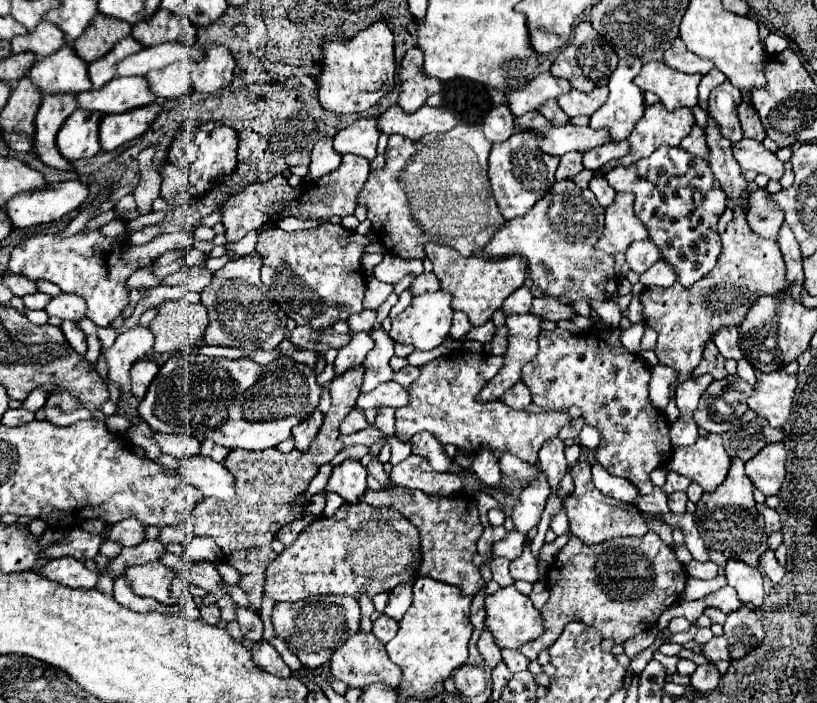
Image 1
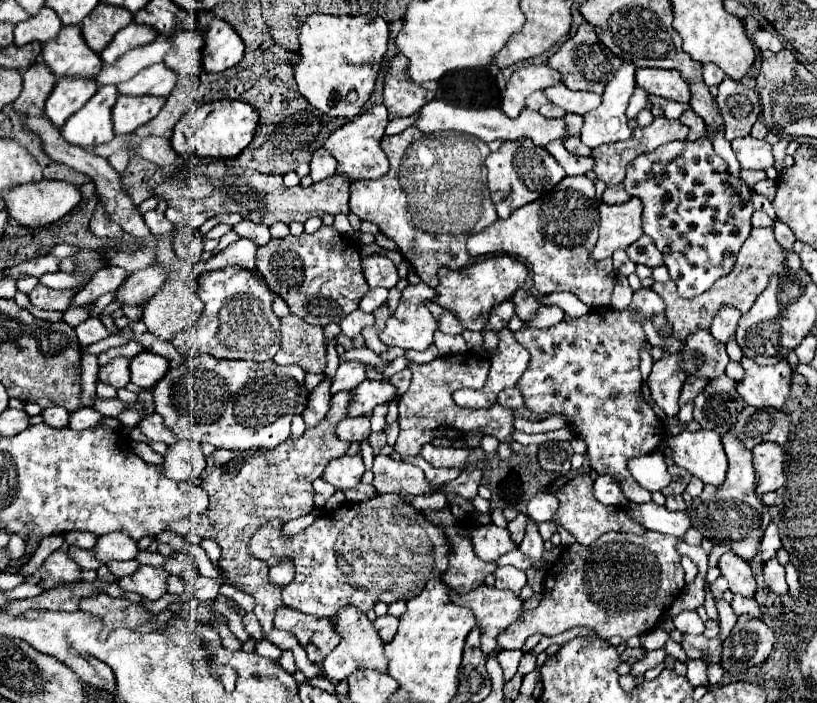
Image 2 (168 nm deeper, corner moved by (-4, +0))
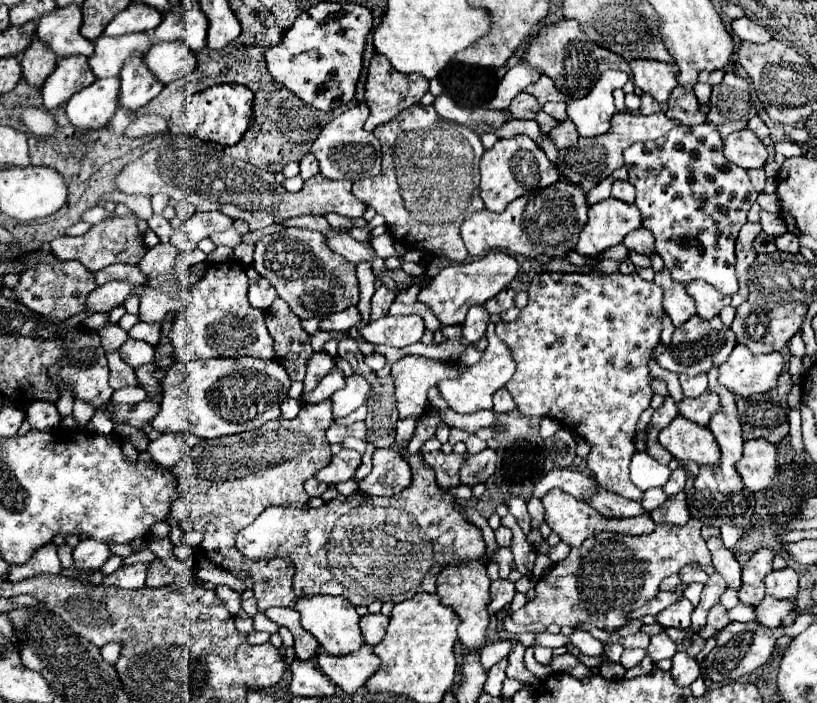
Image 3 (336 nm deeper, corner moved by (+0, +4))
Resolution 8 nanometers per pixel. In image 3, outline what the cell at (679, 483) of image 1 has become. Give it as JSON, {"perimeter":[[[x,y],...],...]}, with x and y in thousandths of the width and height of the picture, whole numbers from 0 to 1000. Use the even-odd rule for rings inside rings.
{"perimeter":[[[827,666],[827,669],[823,671],[823,677],[820,677],[820,683],[810,691],[810,697],[813,697],[818,706],[823,706],[823,703],[835,700],[835,697],[837,697],[837,688],[840,688],[840,674],[837,674],[835,666]]]}

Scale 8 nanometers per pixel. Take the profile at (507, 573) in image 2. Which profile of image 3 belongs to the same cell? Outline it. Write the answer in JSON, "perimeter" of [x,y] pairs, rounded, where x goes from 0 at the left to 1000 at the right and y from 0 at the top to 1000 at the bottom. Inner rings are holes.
{"perimeter":[[[607,825],[600,834],[600,856],[597,856],[597,871],[610,871],[614,868],[619,859],[627,856],[632,839],[629,831],[624,825]]]}

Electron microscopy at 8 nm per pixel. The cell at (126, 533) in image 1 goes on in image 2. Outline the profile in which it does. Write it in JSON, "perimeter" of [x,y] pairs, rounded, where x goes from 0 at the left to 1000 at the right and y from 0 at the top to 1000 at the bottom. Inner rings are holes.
{"perimeter":[[[137,757],[130,762],[122,762],[115,777],[118,794],[130,802],[135,797],[162,797],[169,788],[166,771],[154,757]]]}

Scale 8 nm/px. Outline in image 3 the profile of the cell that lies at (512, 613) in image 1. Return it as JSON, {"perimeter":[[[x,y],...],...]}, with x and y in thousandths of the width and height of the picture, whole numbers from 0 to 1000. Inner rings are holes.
{"perimeter":[[[568,797],[568,799],[548,802],[536,817],[534,836],[536,836],[536,848],[541,851],[541,859],[551,862],[565,882],[561,890],[563,913],[570,919],[570,925],[588,925],[592,919],[595,893],[600,885],[600,873],[595,868],[595,859],[600,853],[600,822],[592,814],[592,799],[590,797]]]}

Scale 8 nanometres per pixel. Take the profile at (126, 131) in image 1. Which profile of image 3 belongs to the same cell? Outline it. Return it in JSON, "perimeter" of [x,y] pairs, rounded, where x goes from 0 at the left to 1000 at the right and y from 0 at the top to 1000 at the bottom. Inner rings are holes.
{"perimeter":[[[164,74],[147,100],[147,151],[169,156],[176,148],[181,148],[186,139],[191,139],[201,119],[191,114],[186,102],[181,102],[181,94],[176,91],[176,77]]]}

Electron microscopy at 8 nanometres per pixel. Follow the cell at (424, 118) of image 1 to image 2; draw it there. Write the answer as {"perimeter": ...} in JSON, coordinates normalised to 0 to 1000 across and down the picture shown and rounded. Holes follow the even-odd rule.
{"perimeter":[[[529,142],[524,145],[519,154],[514,154],[512,159],[512,171],[507,174],[507,179],[519,188],[519,191],[526,191],[526,188],[541,188],[541,185],[556,185],[556,188],[568,188],[568,191],[578,191],[592,202],[602,202],[607,196],[612,199],[632,199],[632,196],[649,196],[656,208],[671,208],[673,202],[678,199],[693,199],[698,196],[695,191],[695,179],[690,174],[690,168],[666,168],[663,162],[649,156],[649,154],[641,154],[636,159],[634,168],[622,168],[612,154],[588,154],[588,156],[580,156],[580,154],[563,154],[563,151],[556,151],[551,145],[543,145],[543,142]]]}

